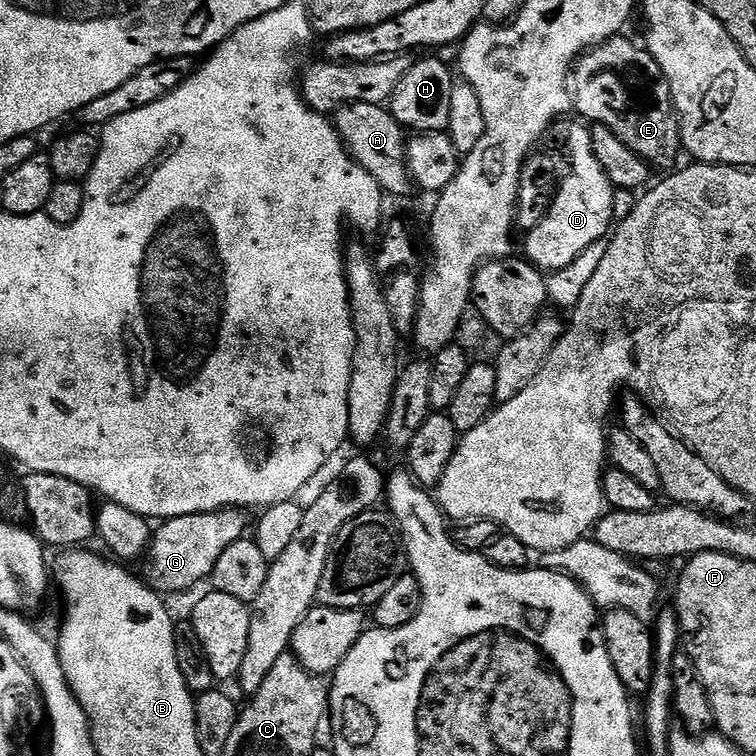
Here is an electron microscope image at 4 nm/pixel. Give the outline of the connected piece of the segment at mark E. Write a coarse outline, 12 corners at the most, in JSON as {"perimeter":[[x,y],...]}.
{"perimeter":[[624,34],[580,57],[575,115],[614,130],[657,169],[682,156],[680,117],[656,63]]}

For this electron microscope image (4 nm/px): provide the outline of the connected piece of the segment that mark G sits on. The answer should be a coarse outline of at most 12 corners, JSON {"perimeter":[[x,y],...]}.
{"perimeter":[[243,508],[163,521],[146,553],[151,587],[184,592],[250,532]]}

